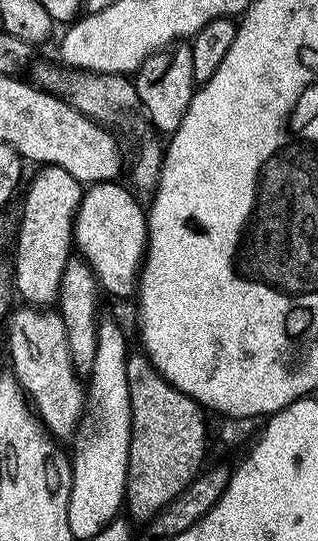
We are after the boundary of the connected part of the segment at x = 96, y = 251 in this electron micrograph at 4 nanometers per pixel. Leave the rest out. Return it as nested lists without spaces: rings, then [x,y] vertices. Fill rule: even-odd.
[[[98,182],[84,191],[79,212],[75,215],[73,244],[78,255],[87,261],[102,291],[104,288],[115,296],[134,297],[147,251],[147,214],[144,205],[141,206],[135,201],[136,193],[130,187],[122,188],[121,185],[119,182]]]

